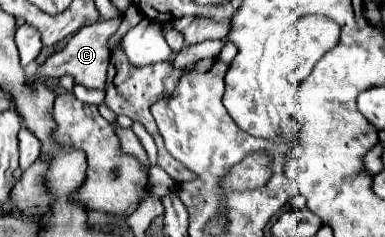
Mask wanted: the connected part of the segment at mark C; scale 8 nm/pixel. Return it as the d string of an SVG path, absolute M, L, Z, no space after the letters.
M113 18L113 20L99 20L97 24L85 26L83 30L79 30L67 44L65 48L61 48L59 52L55 52L53 56L49 56L43 66L37 68L35 76L41 78L61 78L61 76L73 76L77 80L77 84L83 84L87 88L105 88L105 70L109 66L109 50L107 50L107 40L111 34L115 34L115 30L119 28L123 18Z

